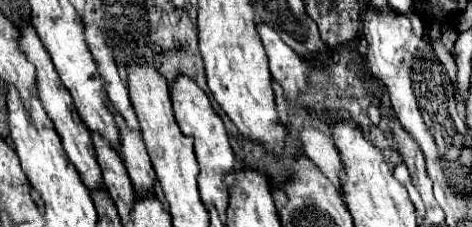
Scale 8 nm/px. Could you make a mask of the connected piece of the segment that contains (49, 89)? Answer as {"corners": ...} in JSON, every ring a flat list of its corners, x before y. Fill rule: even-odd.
{"corners":[[23,26,21,28,21,48,25,48,25,56,29,56,29,60,33,60,35,68,37,68,37,88,41,92,39,100,45,108,45,112,49,114,51,122,55,124,55,130,59,132,61,136,61,142,63,142,63,148,69,156,69,160,73,162,73,166,77,168,77,172,81,174,81,180,83,184,95,192,95,190,101,190,105,188,103,186,103,174,101,174,101,168,99,168,99,162,97,162,97,156,95,156,95,148,93,148,93,142,91,142,91,132,85,128,83,120,79,118,75,106,73,106,73,100,69,96,69,90,61,84,61,78,51,62,51,56,49,52,43,48,37,32,33,26]]}

